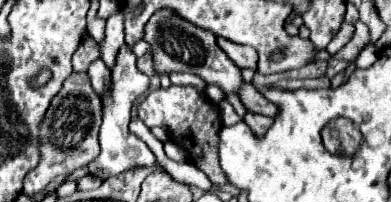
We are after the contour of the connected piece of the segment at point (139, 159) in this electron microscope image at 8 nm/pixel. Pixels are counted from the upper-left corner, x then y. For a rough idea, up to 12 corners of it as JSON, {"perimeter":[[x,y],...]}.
{"perimeter":[[122,46],[104,96],[102,152],[68,180],[105,180],[148,168],[156,156],[128,130],[148,90],[132,48]]}

